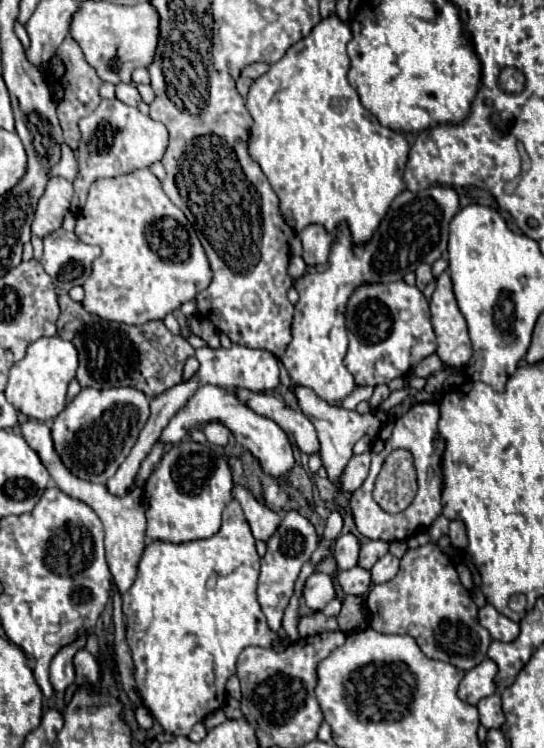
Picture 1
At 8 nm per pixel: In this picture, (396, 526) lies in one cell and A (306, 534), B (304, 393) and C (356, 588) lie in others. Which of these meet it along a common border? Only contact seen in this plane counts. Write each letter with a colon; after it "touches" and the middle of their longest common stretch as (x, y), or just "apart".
A: apart
B: touches (380, 428)
C: apart

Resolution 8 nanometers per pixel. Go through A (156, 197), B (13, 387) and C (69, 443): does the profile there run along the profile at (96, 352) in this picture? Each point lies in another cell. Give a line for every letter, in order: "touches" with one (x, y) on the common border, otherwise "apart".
A: touches (115, 320)
B: touches (75, 349)
C: touches (118, 386)

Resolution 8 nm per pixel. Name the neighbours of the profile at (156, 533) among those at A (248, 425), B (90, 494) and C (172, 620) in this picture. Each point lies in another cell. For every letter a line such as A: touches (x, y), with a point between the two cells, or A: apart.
A: touches (176, 443)
B: touches (144, 514)
C: touches (195, 538)

